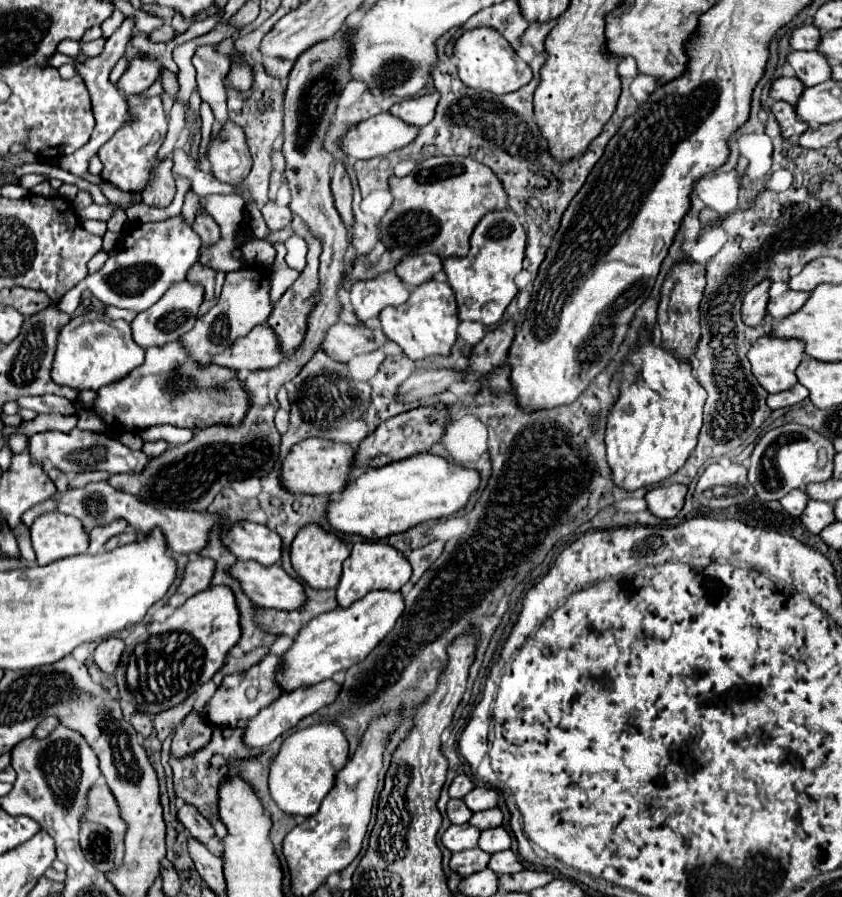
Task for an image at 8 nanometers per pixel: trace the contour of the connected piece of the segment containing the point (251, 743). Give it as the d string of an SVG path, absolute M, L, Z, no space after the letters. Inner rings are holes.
M325 680L317 686L309 686L309 688L297 688L297 692L283 692L275 702L271 702L269 706L265 706L257 716L253 716L247 726L245 726L245 734L243 734L243 744L249 748L261 748L261 746L269 746L277 736L281 736L285 730L297 726L297 722L313 712L317 712L319 708L323 708L325 704L333 702L333 696L337 696L337 688L339 684L335 684L333 680Z

